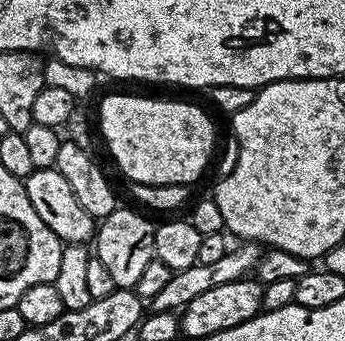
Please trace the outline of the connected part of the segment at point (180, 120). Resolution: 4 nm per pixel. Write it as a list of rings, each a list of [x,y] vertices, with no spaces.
[[[106,95],[102,99],[102,108],[100,108],[98,111],[98,119],[100,122],[102,122],[102,135],[104,138],[106,138],[106,147],[108,150],[110,150],[110,155],[112,158],[114,158],[114,163],[119,167],[120,170],[123,171],[124,174],[127,175],[127,180],[129,180],[130,183],[147,183],[148,185],[172,185],[173,183],[184,183],[190,185],[193,184],[193,179],[198,179],[202,174],[205,173],[206,166],[208,166],[210,163],[210,154],[212,154],[214,151],[214,123],[194,103],[181,103],[181,101],[178,99],[149,99],[149,97],[146,95]]]

